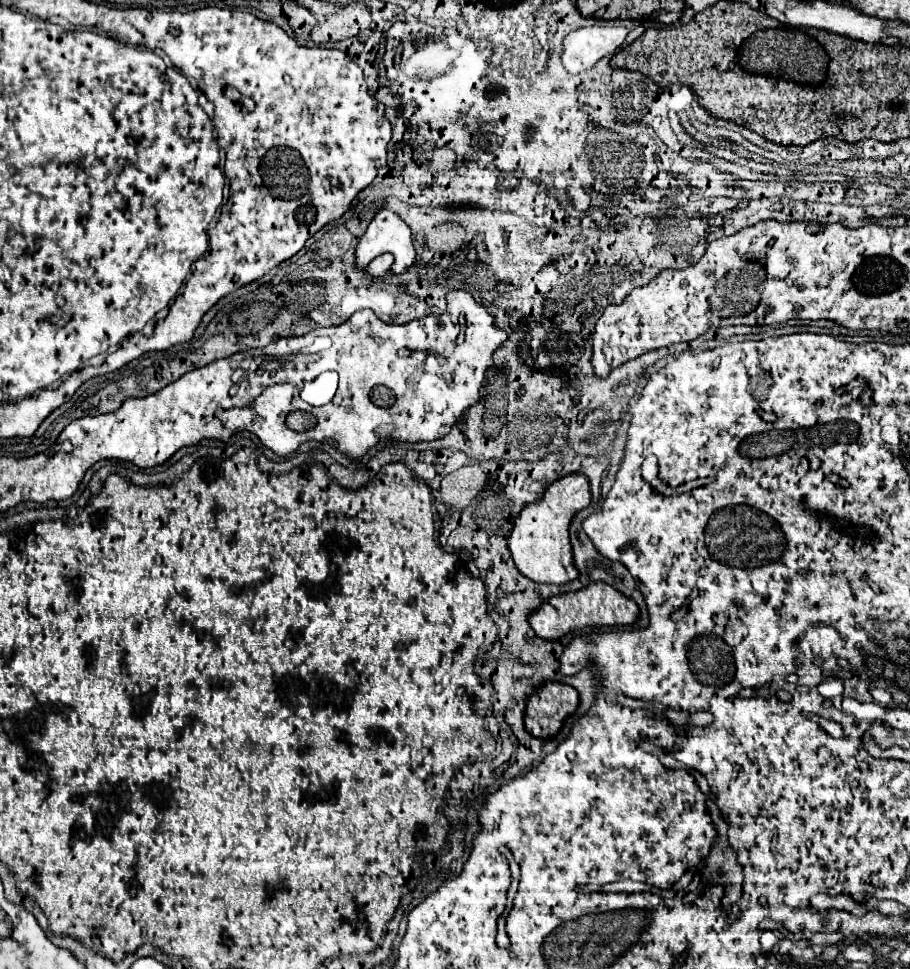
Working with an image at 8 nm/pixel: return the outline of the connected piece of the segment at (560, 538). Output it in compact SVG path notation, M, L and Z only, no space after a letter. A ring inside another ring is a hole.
M570 473L554 481L544 489L536 503L524 505L520 515L514 519L514 529L508 537L508 549L520 573L536 583L564 585L578 577L572 565L572 545L568 537L568 527L576 511L590 505L590 483L584 473Z

